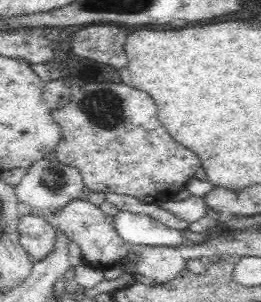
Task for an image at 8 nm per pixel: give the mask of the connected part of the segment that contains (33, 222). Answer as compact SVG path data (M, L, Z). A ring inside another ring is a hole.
M28 213L18 220L19 244L33 262L46 260L58 248L58 233L43 215Z

